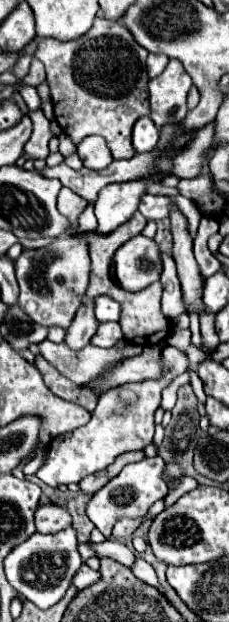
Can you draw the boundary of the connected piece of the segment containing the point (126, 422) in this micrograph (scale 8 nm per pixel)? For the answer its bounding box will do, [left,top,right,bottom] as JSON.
[35,346,189,488]

